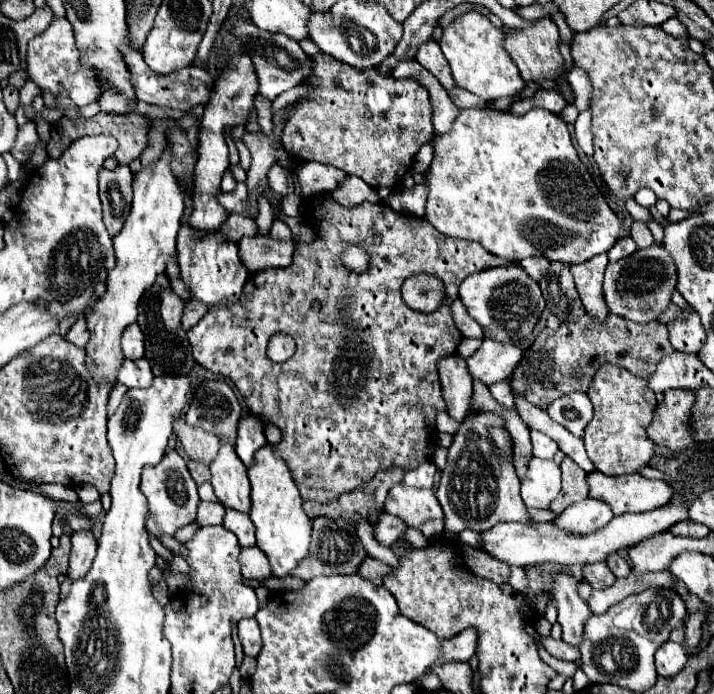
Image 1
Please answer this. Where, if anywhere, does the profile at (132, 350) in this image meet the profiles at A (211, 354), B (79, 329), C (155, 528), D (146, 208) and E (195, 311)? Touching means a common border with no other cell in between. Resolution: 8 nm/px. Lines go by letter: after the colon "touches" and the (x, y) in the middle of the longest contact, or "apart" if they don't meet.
A: apart
B: apart
C: apart
D: touches (121, 337)
E: apart

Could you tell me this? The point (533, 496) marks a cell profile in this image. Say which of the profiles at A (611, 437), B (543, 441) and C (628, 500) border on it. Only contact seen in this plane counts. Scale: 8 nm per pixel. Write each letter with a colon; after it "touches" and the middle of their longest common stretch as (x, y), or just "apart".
A: apart
B: touches (542, 458)
C: apart

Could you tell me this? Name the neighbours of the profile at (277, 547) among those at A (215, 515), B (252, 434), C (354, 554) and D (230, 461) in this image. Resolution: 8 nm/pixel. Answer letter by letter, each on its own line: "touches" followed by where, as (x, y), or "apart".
A: apart
B: touches (255, 452)
C: touches (308, 547)
D: touches (250, 490)

